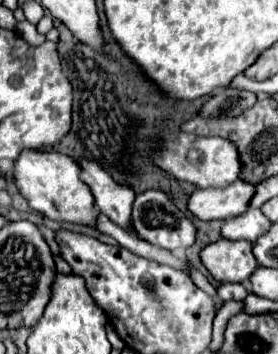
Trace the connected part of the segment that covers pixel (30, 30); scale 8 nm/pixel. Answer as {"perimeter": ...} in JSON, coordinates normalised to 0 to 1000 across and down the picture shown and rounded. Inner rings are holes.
{"perimeter":[[[97,56],[65,62],[58,88],[90,116],[122,133],[147,127],[165,113],[162,99],[144,96],[129,73],[108,68]]]}

